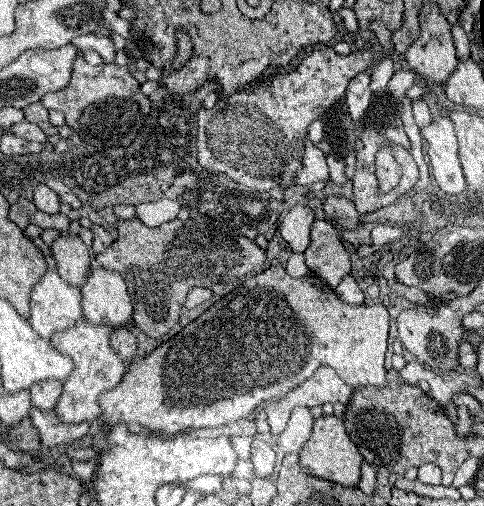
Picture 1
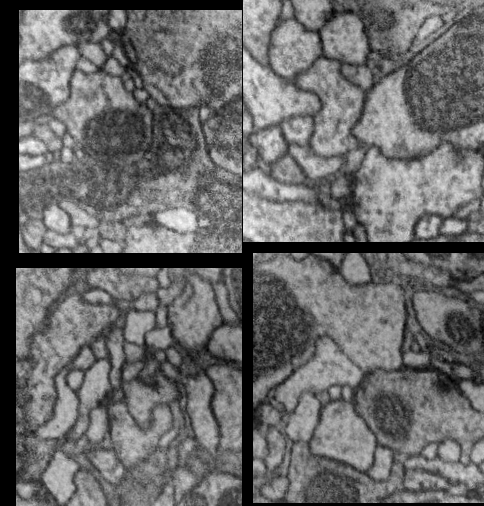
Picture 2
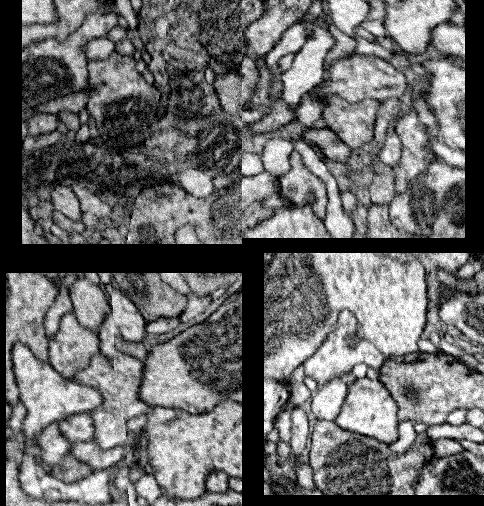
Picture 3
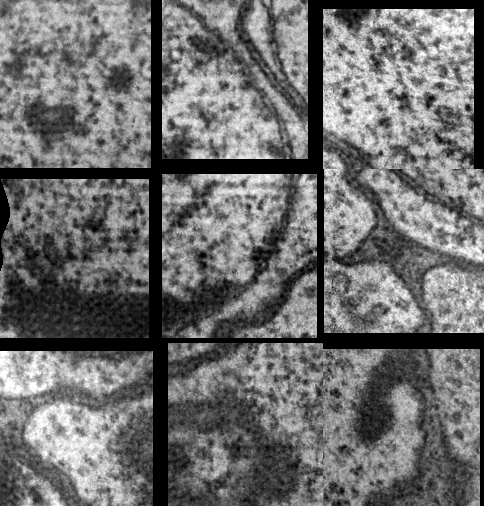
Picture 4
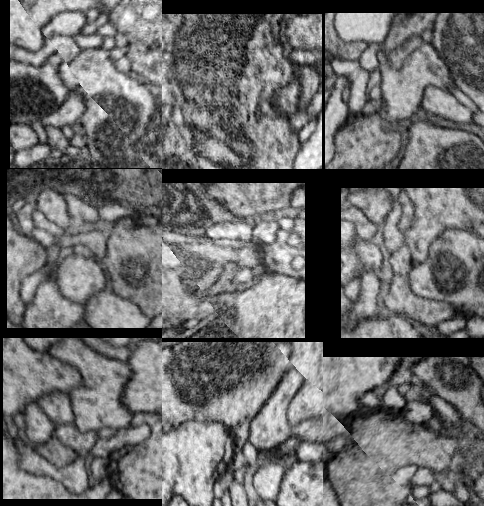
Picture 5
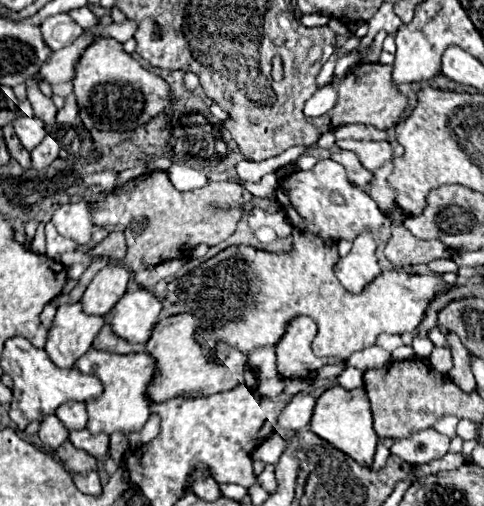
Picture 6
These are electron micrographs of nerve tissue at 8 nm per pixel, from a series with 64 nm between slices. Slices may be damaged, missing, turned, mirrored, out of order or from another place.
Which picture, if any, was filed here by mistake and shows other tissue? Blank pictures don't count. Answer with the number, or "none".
4

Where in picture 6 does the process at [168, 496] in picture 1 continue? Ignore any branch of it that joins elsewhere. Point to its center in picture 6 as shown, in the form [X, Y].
[208, 490]

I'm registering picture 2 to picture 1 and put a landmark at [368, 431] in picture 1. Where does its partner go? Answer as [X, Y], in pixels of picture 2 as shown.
[378, 412]

